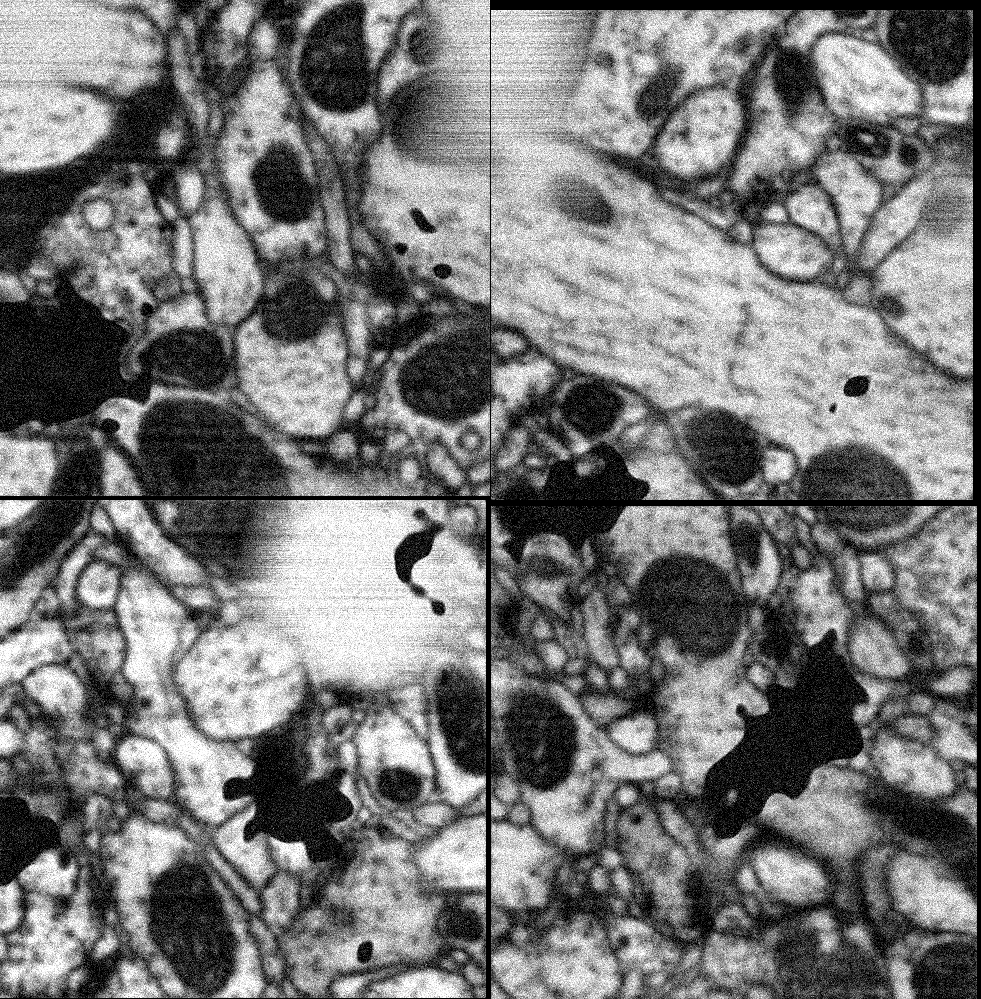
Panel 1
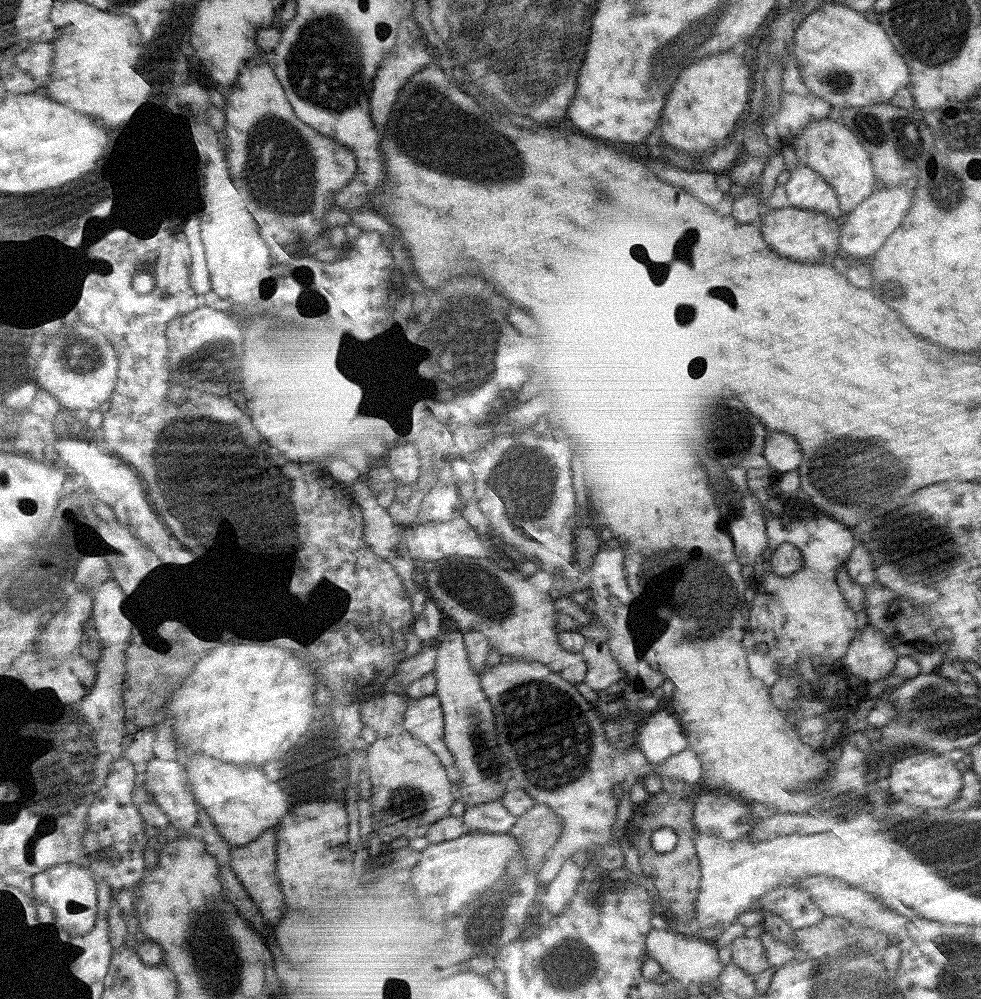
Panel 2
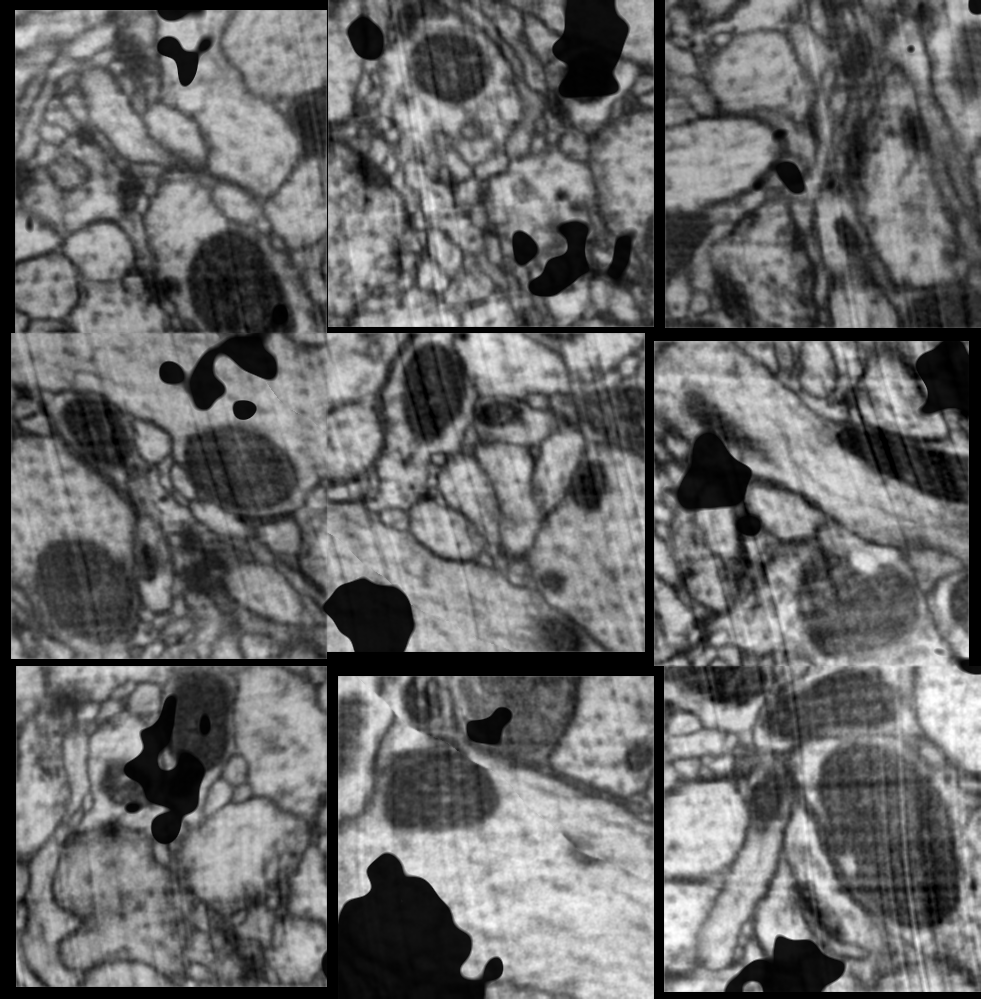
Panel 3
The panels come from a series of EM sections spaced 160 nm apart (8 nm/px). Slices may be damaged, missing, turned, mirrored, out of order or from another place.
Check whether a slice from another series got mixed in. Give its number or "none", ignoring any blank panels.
none

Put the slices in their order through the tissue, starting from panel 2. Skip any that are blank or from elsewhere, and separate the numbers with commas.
2, 1, 3

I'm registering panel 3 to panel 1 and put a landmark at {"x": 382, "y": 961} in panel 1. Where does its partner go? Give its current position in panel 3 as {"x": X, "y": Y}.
{"x": 105, "y": 963}

